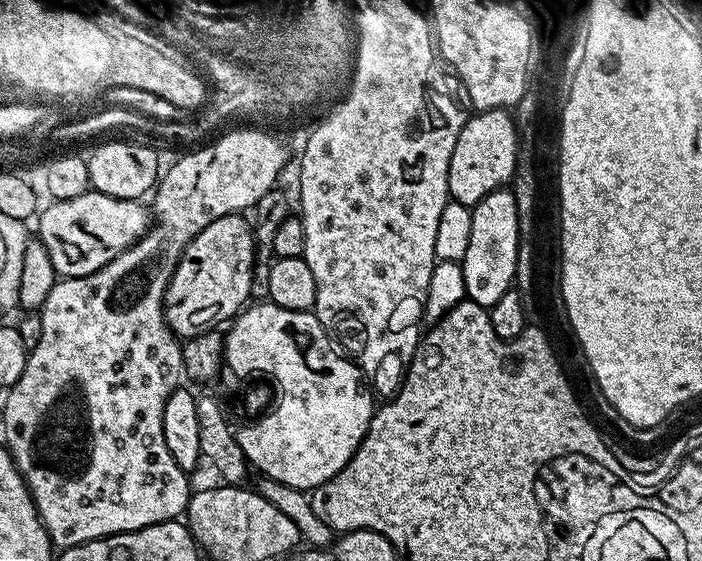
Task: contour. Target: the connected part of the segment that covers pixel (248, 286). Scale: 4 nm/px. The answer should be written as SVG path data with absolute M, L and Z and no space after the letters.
M240 214L220 216L186 246L164 297L168 325L178 338L213 331L214 326L220 326L216 324L231 321L249 303L248 295L254 292L252 267L256 265L256 238L253 225L244 218Z

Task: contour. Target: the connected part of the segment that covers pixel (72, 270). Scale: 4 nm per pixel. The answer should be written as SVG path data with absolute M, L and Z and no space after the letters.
M95 190L78 194L78 198L69 200L52 200L49 208L39 213L40 232L38 238L42 246L46 246L46 254L50 254L50 262L54 264L57 277L89 276L102 266L106 266L118 254L122 254L132 244L136 243L150 227L150 212L143 208L140 200L123 200L107 196Z

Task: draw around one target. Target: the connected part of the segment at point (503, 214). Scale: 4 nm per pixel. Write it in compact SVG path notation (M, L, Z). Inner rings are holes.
M507 187L491 192L471 209L472 221L468 224L468 245L464 248L464 290L467 299L478 302L478 306L490 309L502 294L510 291L514 284L515 264L519 250L518 210L515 209L515 194Z

